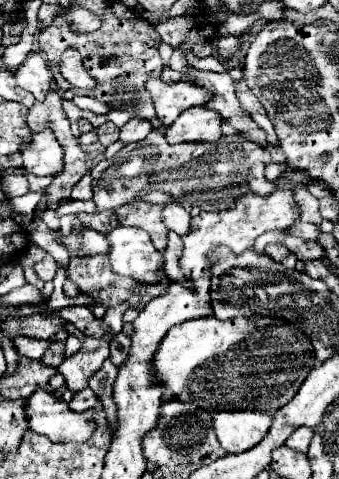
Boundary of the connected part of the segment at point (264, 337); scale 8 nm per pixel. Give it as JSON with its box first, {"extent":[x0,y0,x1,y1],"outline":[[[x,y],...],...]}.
{"extent":[153,316,315,414],"outline":[[[207,316],[207,318],[195,318],[195,320],[185,320],[183,324],[177,324],[175,328],[171,328],[167,332],[167,336],[161,340],[155,356],[153,356],[153,378],[155,382],[165,388],[167,392],[171,392],[171,396],[179,402],[195,402],[199,408],[203,410],[211,410],[211,412],[219,412],[219,410],[261,410],[265,414],[275,414],[279,406],[285,406],[293,396],[295,392],[299,390],[299,386],[303,384],[303,380],[307,378],[309,370],[315,366],[315,352],[313,352],[313,346],[311,342],[307,340],[307,336],[295,328],[293,324],[285,322],[285,320],[279,320],[279,318],[263,318],[263,316],[255,316],[255,318],[235,318],[235,320],[217,320],[215,316]]]}

